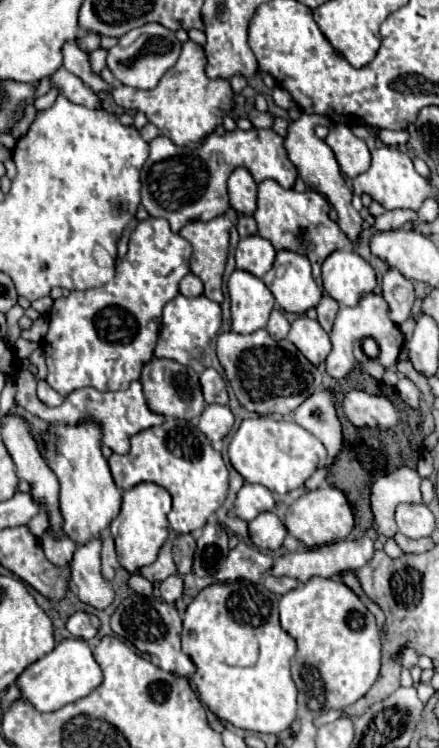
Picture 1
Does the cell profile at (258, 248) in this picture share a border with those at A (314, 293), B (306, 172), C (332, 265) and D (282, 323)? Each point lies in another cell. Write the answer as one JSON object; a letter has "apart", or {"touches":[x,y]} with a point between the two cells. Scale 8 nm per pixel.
{"A":{"touches":[271,265]},"B":"apart","C":"apart","D":"apart"}

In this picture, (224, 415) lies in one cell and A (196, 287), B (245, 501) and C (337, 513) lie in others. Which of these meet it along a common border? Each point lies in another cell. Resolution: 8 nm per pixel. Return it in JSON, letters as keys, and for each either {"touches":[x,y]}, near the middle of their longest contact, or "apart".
{"A":"apart","B":"apart","C":"apart"}

